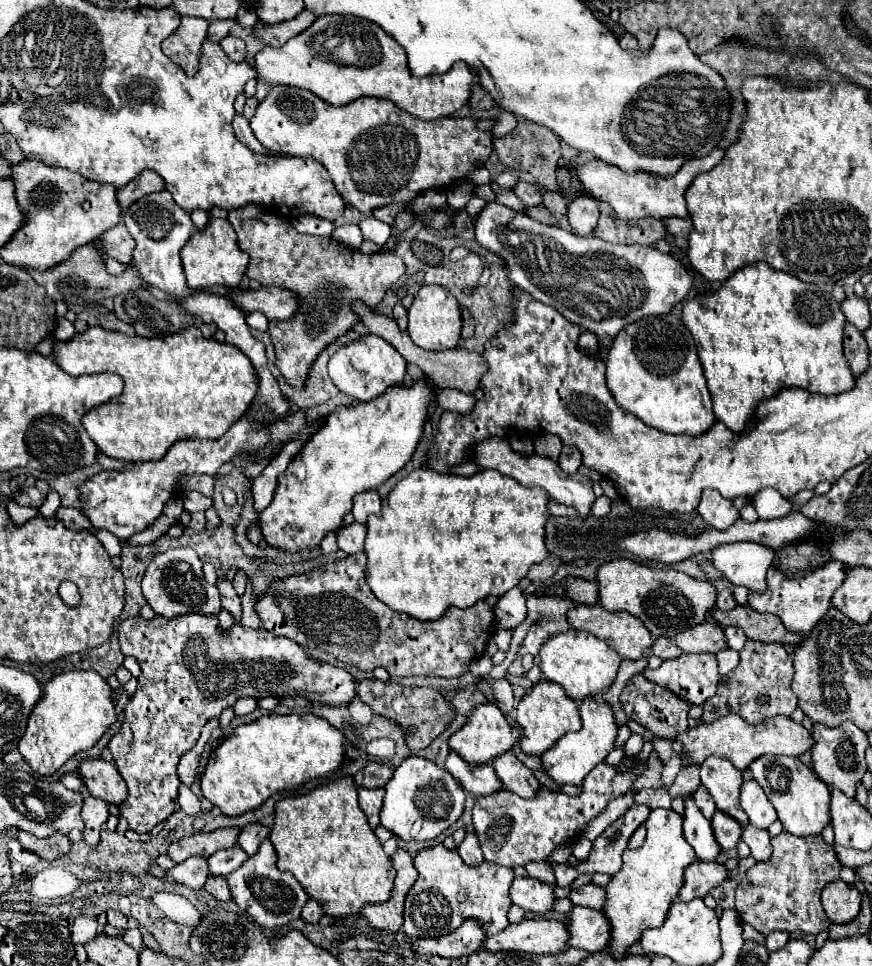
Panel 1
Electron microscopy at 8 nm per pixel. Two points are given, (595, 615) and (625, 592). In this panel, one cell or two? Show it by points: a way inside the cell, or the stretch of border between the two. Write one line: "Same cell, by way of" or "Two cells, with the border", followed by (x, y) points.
Two cells, with the border (597, 603), (610, 612), (624, 611), (632, 614), (632, 616), (636, 616), (636, 618), (639, 618), (644, 623), (644, 626), (646, 626), (654, 638)

